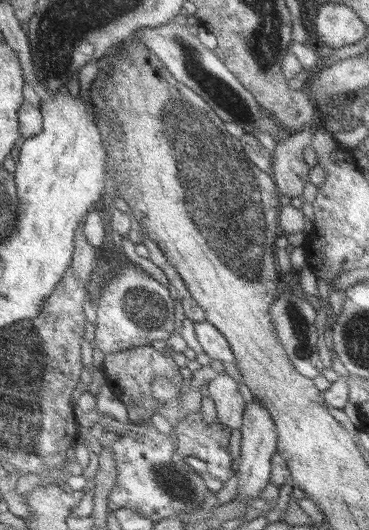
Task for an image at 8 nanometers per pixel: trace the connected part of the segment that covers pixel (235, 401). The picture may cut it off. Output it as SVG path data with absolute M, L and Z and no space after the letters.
M218 374L207 383L204 392L212 398L217 421L231 429L241 427L246 403L238 392L240 384L228 374Z

